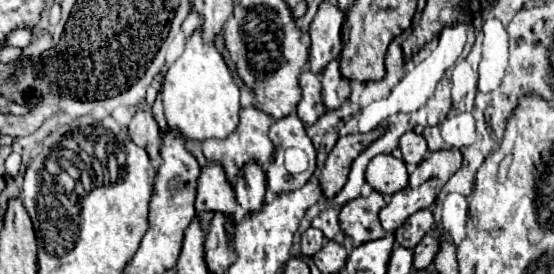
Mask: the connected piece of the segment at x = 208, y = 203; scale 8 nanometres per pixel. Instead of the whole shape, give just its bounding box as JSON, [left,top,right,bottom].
[196,162,236,216]

